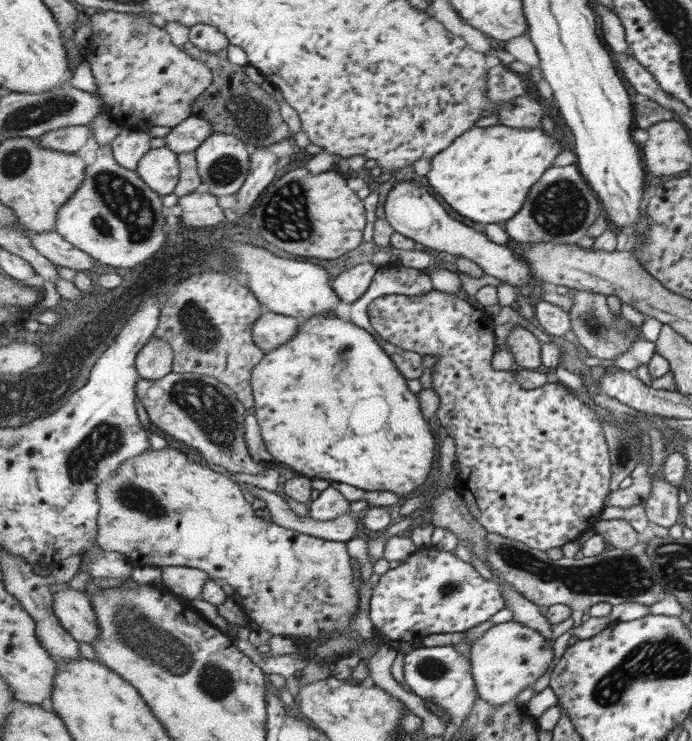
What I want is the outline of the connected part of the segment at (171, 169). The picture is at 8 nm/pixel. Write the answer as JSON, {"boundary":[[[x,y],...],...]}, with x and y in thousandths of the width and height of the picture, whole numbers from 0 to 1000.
{"boundary":[[[240,198],[221,201],[201,219],[198,232],[233,267],[241,265],[262,243],[259,208]]]}

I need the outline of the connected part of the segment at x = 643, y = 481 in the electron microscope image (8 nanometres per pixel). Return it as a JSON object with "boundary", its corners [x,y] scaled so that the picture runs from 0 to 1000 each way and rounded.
{"boundary":[[[928,622],[921,623],[909,642],[913,645],[912,655],[903,660],[882,663],[882,668],[876,672],[876,683],[906,686],[932,677],[939,667],[939,653],[944,648],[935,641],[935,628]]]}

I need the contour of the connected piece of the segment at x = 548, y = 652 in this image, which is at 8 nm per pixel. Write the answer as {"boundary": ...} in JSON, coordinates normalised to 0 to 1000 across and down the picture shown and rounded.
{"boundary":[[[746,838],[714,843],[699,853],[682,872],[679,889],[682,908],[692,937],[715,953],[744,946],[757,928],[773,926],[773,920],[790,907],[799,893],[799,865],[782,854]]]}

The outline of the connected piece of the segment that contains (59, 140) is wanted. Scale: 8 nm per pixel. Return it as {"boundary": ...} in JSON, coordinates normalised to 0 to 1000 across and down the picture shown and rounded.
{"boundary":[[[132,169],[100,170],[75,175],[62,185],[56,186],[56,194],[68,202],[82,202],[94,208],[110,208],[126,197],[129,182],[132,182]]]}

